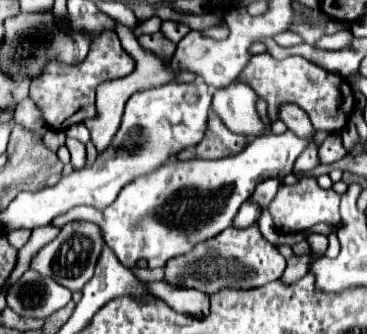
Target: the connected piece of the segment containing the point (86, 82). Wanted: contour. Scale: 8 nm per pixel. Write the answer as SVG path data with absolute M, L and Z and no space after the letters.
M115 30L99 32L99 36L95 36L95 40L91 42L91 52L87 54L87 60L71 66L51 60L51 64L43 68L43 76L37 76L31 82L31 98L41 106L45 122L53 130L67 130L71 124L95 116L95 88L101 82L123 78L133 70L135 70L135 62L121 48Z

